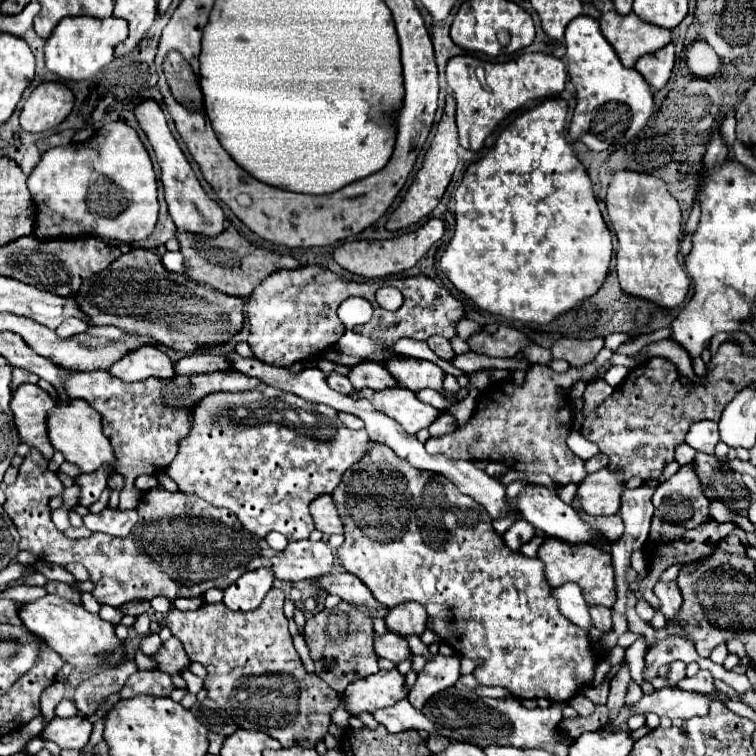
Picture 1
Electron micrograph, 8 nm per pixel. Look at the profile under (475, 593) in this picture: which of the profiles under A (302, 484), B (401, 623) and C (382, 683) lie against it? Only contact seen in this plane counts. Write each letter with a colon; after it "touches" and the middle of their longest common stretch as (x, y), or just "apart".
A: touches (351, 466)
B: touches (414, 602)
C: apart

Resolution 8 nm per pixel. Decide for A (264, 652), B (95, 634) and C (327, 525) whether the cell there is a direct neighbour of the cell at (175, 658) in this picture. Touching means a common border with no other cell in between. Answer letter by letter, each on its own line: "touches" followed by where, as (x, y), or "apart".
A: touches (183, 646)
B: apart
C: apart

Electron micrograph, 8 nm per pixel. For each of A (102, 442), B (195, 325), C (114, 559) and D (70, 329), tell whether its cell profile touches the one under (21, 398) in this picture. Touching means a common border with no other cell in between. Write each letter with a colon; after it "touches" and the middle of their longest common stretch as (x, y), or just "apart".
A: touches (47, 427)
B: apart
C: touches (40, 452)
D: apart

